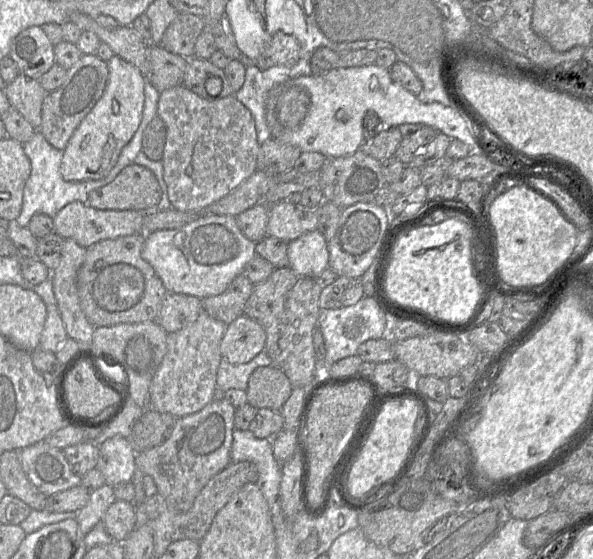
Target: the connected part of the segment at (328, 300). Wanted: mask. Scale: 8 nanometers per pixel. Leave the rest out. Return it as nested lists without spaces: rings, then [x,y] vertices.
[[[337,277],[332,284],[322,289],[319,306],[321,310],[340,309],[356,304],[363,297],[360,279]]]

